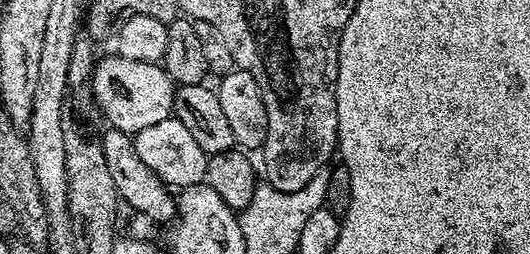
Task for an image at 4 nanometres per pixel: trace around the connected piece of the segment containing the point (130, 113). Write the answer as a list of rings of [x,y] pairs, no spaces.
[[[99,57],[89,87],[97,113],[102,113],[113,129],[124,134],[139,134],[144,128],[152,128],[152,124],[160,124],[160,120],[171,117],[174,112],[176,84],[166,69],[156,62]]]

